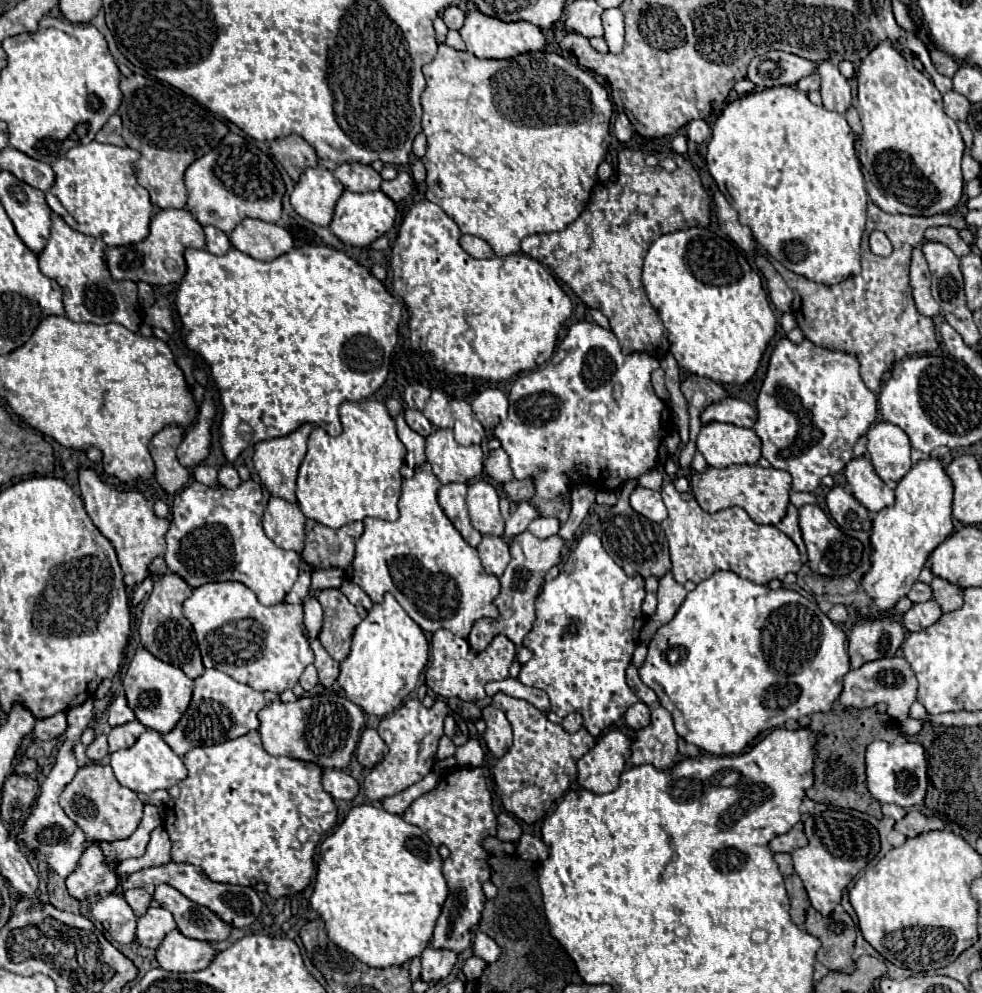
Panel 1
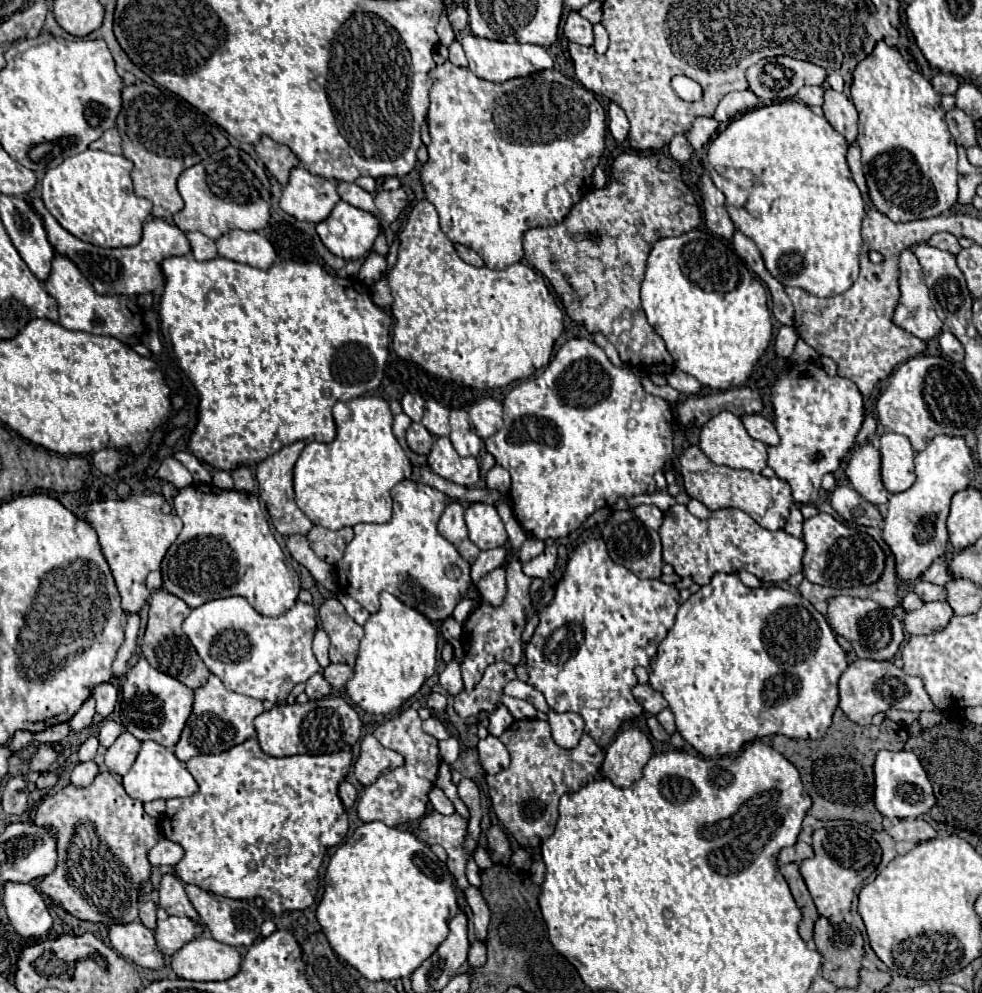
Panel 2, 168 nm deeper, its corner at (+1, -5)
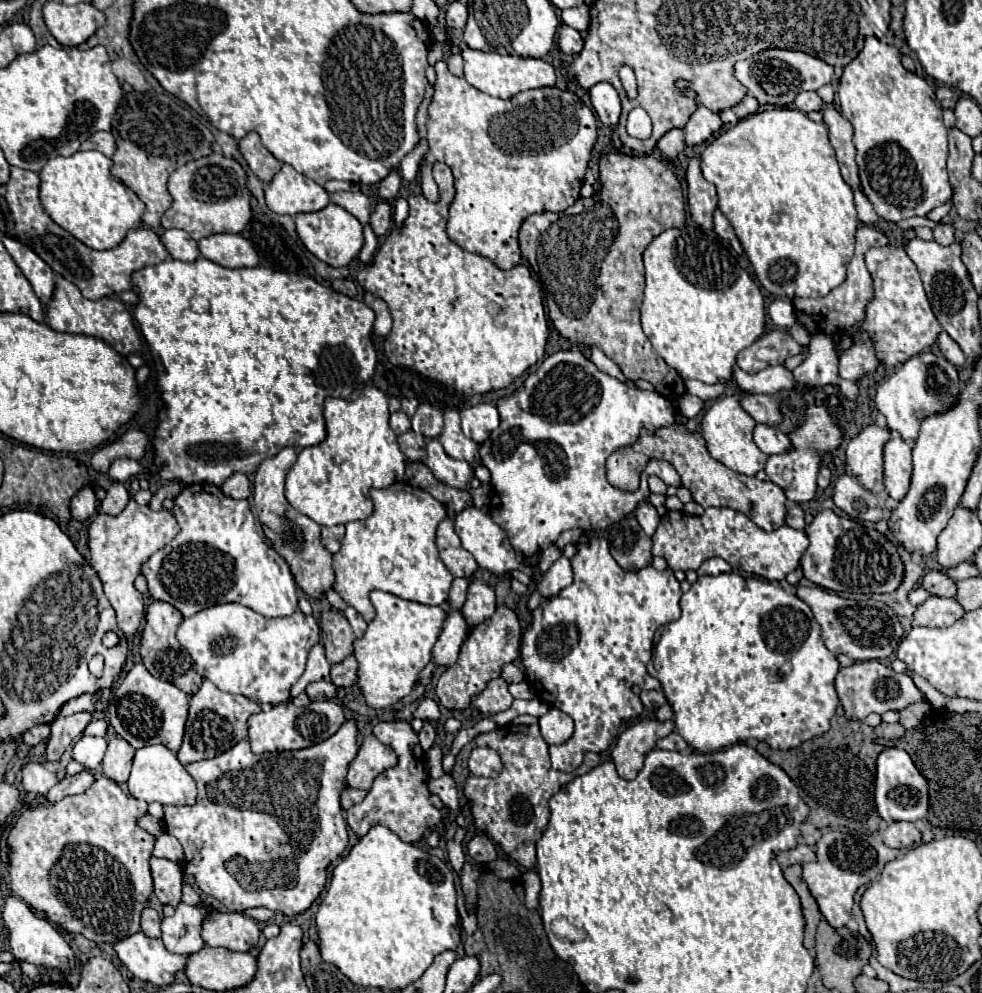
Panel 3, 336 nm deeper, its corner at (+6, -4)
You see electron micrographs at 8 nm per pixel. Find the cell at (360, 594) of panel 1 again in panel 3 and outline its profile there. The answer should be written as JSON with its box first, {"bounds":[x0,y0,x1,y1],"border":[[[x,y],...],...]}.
{"bounds":[344,606,366,638],"border":[[[346,606],[344,616],[348,618],[348,622],[350,622],[354,634],[360,638],[360,636],[364,634],[364,630],[366,630],[366,622],[364,622],[364,618],[360,618],[360,614],[356,614],[356,610],[352,610],[352,606]]]}

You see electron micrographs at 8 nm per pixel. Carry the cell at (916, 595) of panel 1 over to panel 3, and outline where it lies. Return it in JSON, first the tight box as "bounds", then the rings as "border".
{"bounds":[920,572,956,598],"border":[[[926,572],[920,580],[920,586],[924,590],[928,590],[932,596],[944,596],[944,598],[952,598],[956,594],[956,584],[942,572]]]}

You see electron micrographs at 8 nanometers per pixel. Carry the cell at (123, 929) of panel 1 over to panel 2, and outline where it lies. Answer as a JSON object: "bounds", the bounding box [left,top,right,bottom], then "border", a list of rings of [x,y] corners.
{"bounds":[109,921,165,971],"border":[[[141,921],[113,925],[109,929],[109,939],[113,949],[133,965],[141,965],[155,971],[165,967],[165,959],[157,947],[153,931],[147,929]]]}

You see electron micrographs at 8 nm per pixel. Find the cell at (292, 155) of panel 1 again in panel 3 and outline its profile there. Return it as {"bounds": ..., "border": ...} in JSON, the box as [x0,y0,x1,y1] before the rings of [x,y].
{"bounds":[240,132,282,182],"border":[[[248,132],[240,142],[240,152],[246,158],[248,166],[254,170],[254,174],[262,180],[262,182],[270,182],[276,174],[276,170],[280,170],[282,162],[276,160],[260,142],[260,136],[256,132]]]}

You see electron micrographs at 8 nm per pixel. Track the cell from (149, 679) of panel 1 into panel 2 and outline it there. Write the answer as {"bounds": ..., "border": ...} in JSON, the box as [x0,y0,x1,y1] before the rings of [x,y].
{"bounds":[121,657,193,747],"border":[[[145,657],[125,675],[121,687],[121,725],[139,741],[155,741],[163,747],[175,747],[191,715],[193,691],[181,681],[153,669]]]}

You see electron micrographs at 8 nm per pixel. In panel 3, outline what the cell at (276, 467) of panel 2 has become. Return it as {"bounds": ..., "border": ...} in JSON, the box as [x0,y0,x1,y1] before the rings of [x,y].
{"bounds":[254,446,334,596],"border":[[[286,446],[276,456],[266,458],[254,478],[254,506],[258,510],[258,520],[264,524],[264,534],[272,542],[272,548],[286,558],[296,584],[308,594],[308,596],[320,596],[324,594],[332,582],[334,582],[334,570],[332,570],[332,554],[320,544],[320,524],[310,524],[306,516],[292,510],[284,496],[284,478],[292,464],[296,462],[296,448]]]}

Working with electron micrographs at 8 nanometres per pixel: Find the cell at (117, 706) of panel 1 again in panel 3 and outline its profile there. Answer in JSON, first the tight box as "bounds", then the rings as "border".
{"bounds":[72,736,106,768],"border":[[[82,736],[76,746],[74,746],[74,752],[72,752],[72,758],[82,762],[84,768],[98,768],[102,758],[104,758],[104,752],[106,752],[106,740],[104,738],[88,738],[88,736]]]}

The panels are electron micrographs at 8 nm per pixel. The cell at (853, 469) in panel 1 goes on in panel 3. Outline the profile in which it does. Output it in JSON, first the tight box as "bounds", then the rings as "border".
{"bounds":[846,426,890,494],"border":[[[868,426],[846,448],[846,466],[852,476],[872,494],[884,490],[882,482],[882,448],[890,438],[890,430]]]}

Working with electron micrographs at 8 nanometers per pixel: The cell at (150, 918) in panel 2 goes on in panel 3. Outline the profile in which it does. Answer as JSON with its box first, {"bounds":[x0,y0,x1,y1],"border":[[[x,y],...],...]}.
{"bounds":[142,908,160,938],"border":[[[154,908],[142,910],[142,932],[152,938],[160,938],[160,914]]]}

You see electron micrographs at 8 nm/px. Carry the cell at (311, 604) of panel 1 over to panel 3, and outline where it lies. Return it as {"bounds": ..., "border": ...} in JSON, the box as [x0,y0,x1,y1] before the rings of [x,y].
{"bounds":[290,644,330,696],"border":[[[316,644],[310,654],[308,654],[308,664],[306,664],[306,672],[300,676],[300,680],[292,686],[290,690],[290,696],[298,696],[300,692],[304,692],[304,688],[310,684],[310,682],[316,682],[316,680],[330,680],[330,664],[324,656],[324,646],[322,644]]]}

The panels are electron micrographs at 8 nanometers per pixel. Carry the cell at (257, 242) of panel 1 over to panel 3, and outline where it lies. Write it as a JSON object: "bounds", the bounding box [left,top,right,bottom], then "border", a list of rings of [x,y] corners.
{"bounds":[198,234,258,268],"border":[[[212,234],[198,242],[200,252],[204,258],[226,266],[226,268],[244,268],[244,266],[258,266],[256,248],[242,238],[240,234]]]}

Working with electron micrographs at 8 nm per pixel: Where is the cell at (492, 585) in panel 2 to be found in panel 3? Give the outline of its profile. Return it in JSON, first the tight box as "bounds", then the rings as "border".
{"bounds":[462,580,496,626],"border":[[[474,580],[468,590],[468,600],[462,608],[468,626],[476,626],[482,620],[490,618],[496,610],[496,594],[494,588],[482,580]]]}

